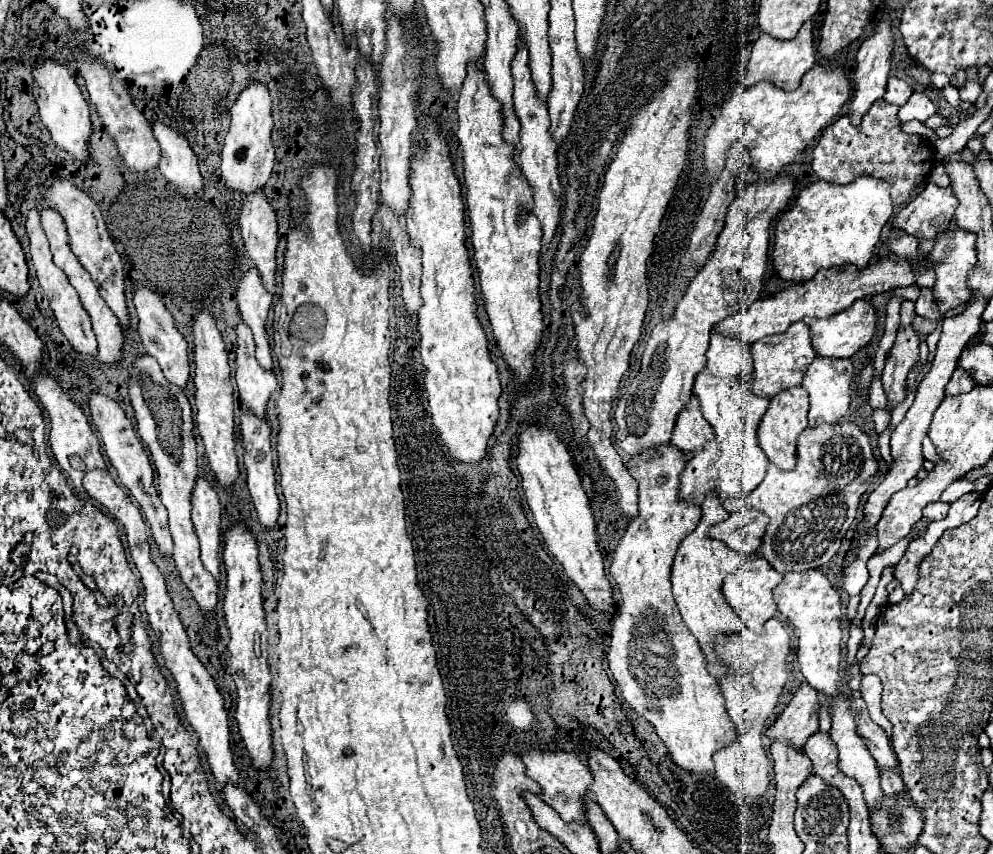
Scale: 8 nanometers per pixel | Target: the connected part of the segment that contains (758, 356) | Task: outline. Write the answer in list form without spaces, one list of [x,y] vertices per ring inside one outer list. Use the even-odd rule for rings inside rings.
[[[794,322],[792,328],[788,328],[782,334],[766,336],[752,344],[752,356],[754,356],[754,392],[772,398],[780,390],[788,386],[796,386],[804,378],[804,370],[808,364],[816,358],[816,350],[812,346],[812,332],[804,322]]]

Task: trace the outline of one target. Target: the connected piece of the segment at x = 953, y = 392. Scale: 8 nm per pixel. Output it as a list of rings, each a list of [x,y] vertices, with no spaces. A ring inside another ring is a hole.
[[[956,368],[950,382],[946,384],[946,396],[958,396],[962,392],[968,392],[976,386],[976,380],[964,370],[964,368]]]

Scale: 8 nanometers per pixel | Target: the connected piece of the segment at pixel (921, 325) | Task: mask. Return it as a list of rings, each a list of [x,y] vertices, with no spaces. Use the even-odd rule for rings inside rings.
[[[915,314],[912,326],[914,330],[917,332],[918,336],[928,336],[936,329],[936,327],[938,326],[938,322],[925,319]]]

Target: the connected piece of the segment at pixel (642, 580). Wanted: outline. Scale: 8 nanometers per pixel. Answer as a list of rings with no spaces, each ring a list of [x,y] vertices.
[[[668,442],[668,444],[658,444],[656,448],[650,448],[650,450],[640,452],[640,456],[638,456],[638,454],[632,456],[632,458],[628,460],[628,464],[626,464],[630,476],[638,482],[638,498],[640,498],[640,500],[638,500],[638,508],[640,508],[640,510],[638,510],[638,518],[632,520],[632,524],[626,528],[626,534],[620,538],[618,548],[616,548],[616,554],[614,554],[614,560],[612,560],[612,568],[610,568],[610,576],[612,576],[612,580],[616,582],[616,586],[618,586],[618,590],[620,590],[620,594],[618,594],[618,596],[620,596],[620,602],[618,602],[618,614],[616,614],[614,624],[612,624],[612,630],[610,630],[610,646],[608,646],[608,650],[610,650],[610,666],[626,666],[626,688],[624,688],[624,686],[616,686],[616,688],[618,688],[620,696],[624,698],[624,702],[626,702],[626,704],[636,712],[636,716],[640,718],[638,722],[648,722],[648,724],[654,728],[654,732],[658,734],[658,738],[660,738],[660,740],[664,742],[664,746],[668,748],[668,752],[670,752],[670,756],[672,756],[672,762],[674,762],[676,766],[686,768],[686,770],[690,770],[690,772],[694,772],[694,774],[704,774],[704,776],[708,776],[708,774],[712,774],[712,754],[714,754],[718,748],[722,748],[724,744],[728,744],[728,742],[732,740],[734,728],[732,728],[732,722],[728,722],[728,714],[726,714],[726,708],[724,708],[724,696],[722,696],[722,692],[720,692],[718,680],[708,672],[708,664],[706,664],[704,650],[700,648],[700,644],[698,644],[698,640],[692,635],[692,632],[686,628],[686,624],[684,624],[684,620],[682,620],[682,616],[680,616],[680,612],[678,612],[678,606],[676,606],[676,602],[674,602],[674,596],[672,596],[670,568],[672,568],[672,562],[674,562],[674,554],[676,554],[676,550],[678,550],[682,538],[688,536],[688,534],[698,526],[698,522],[700,522],[700,506],[694,506],[692,502],[680,498],[680,492],[678,492],[678,490],[680,490],[680,474],[684,472],[688,460],[690,460],[688,454],[684,454],[680,448],[676,448],[676,446],[672,446],[672,444]]]

